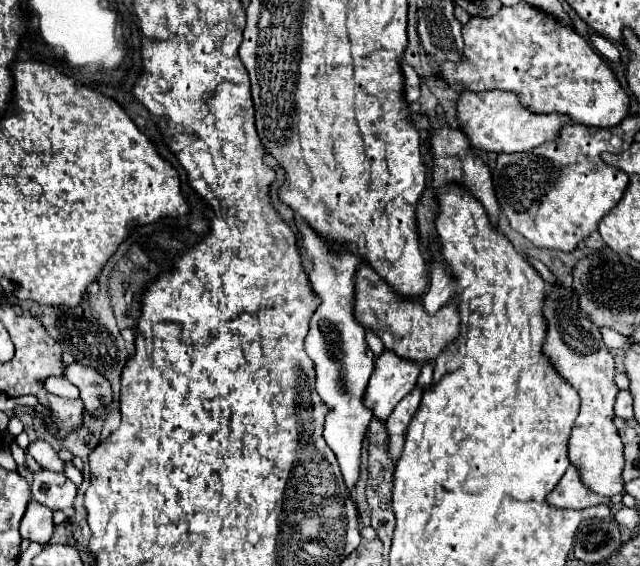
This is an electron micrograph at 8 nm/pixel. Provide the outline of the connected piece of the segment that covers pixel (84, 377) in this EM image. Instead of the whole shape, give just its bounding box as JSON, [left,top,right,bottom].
[65,361,113,417]

